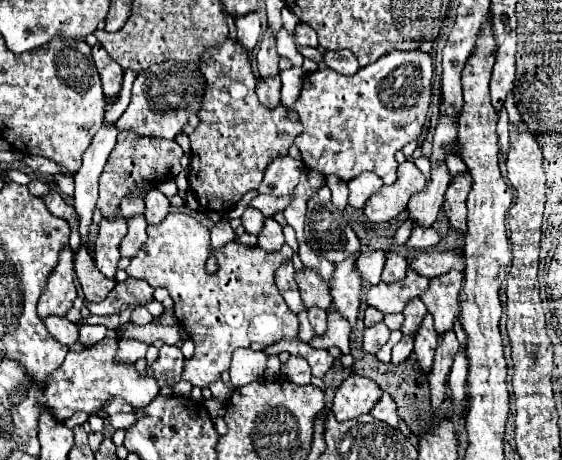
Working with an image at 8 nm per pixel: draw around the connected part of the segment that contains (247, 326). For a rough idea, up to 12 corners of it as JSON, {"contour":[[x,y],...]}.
{"contour":[[168,214],[128,276],[166,288],[196,344],[182,378],[210,386],[236,348],[294,338],[274,274],[294,250],[216,252]]}

